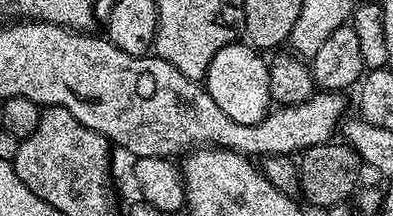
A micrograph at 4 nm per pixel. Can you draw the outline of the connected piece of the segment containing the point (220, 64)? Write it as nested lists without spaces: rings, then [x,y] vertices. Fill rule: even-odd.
[[[236,40],[213,56],[207,69],[205,88],[209,96],[217,100],[217,108],[221,108],[229,120],[237,120],[237,124],[257,124],[273,106],[269,92],[270,79],[268,59],[254,46]]]

